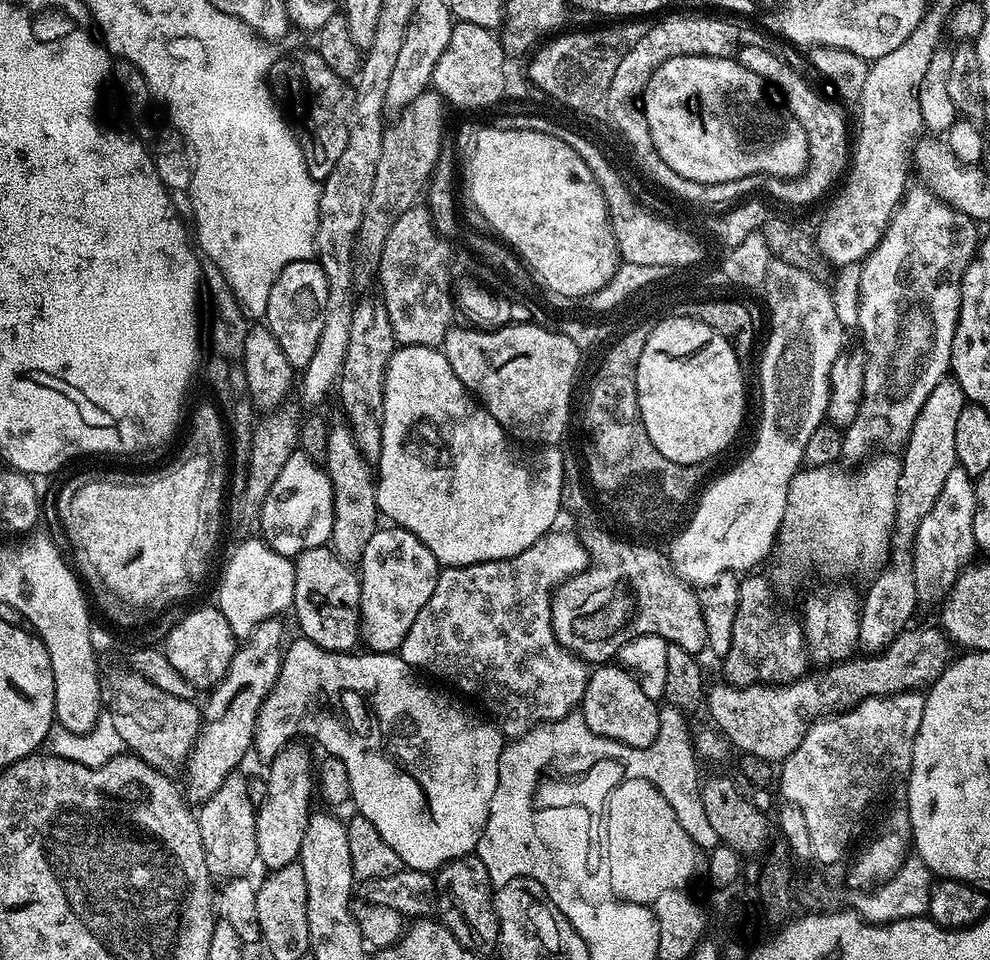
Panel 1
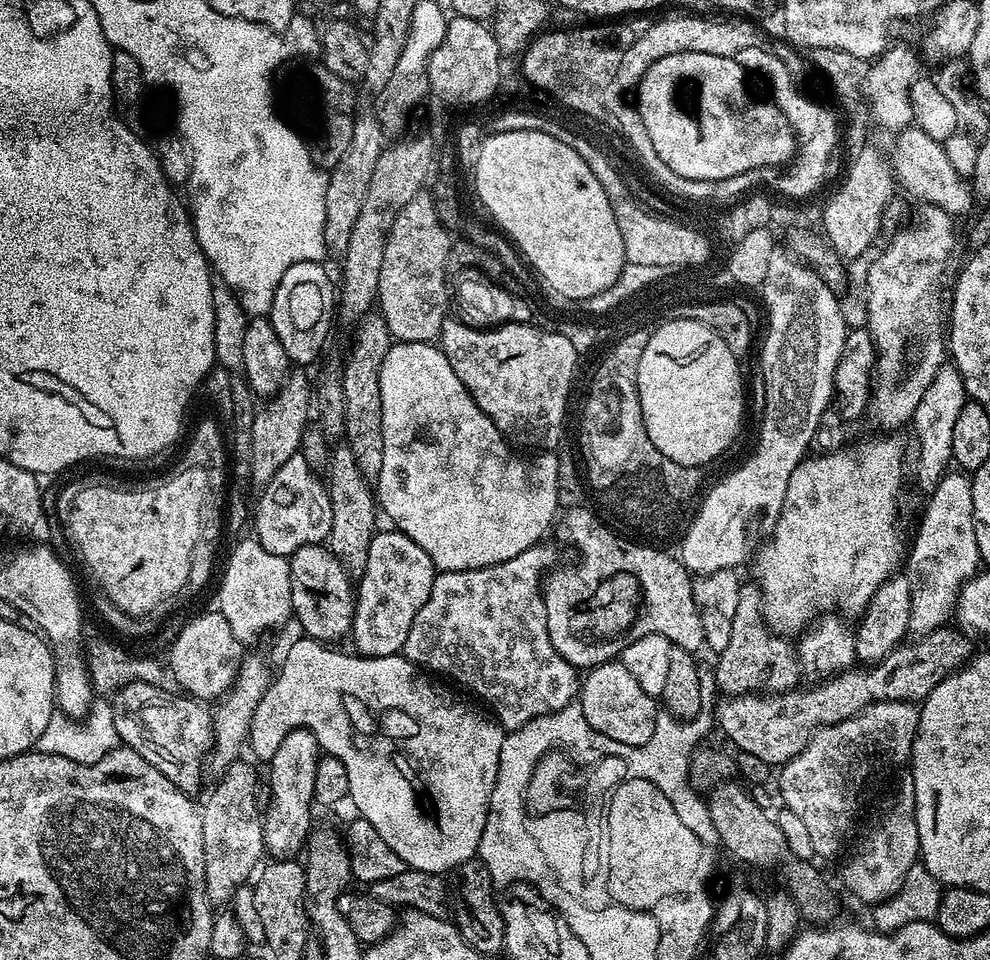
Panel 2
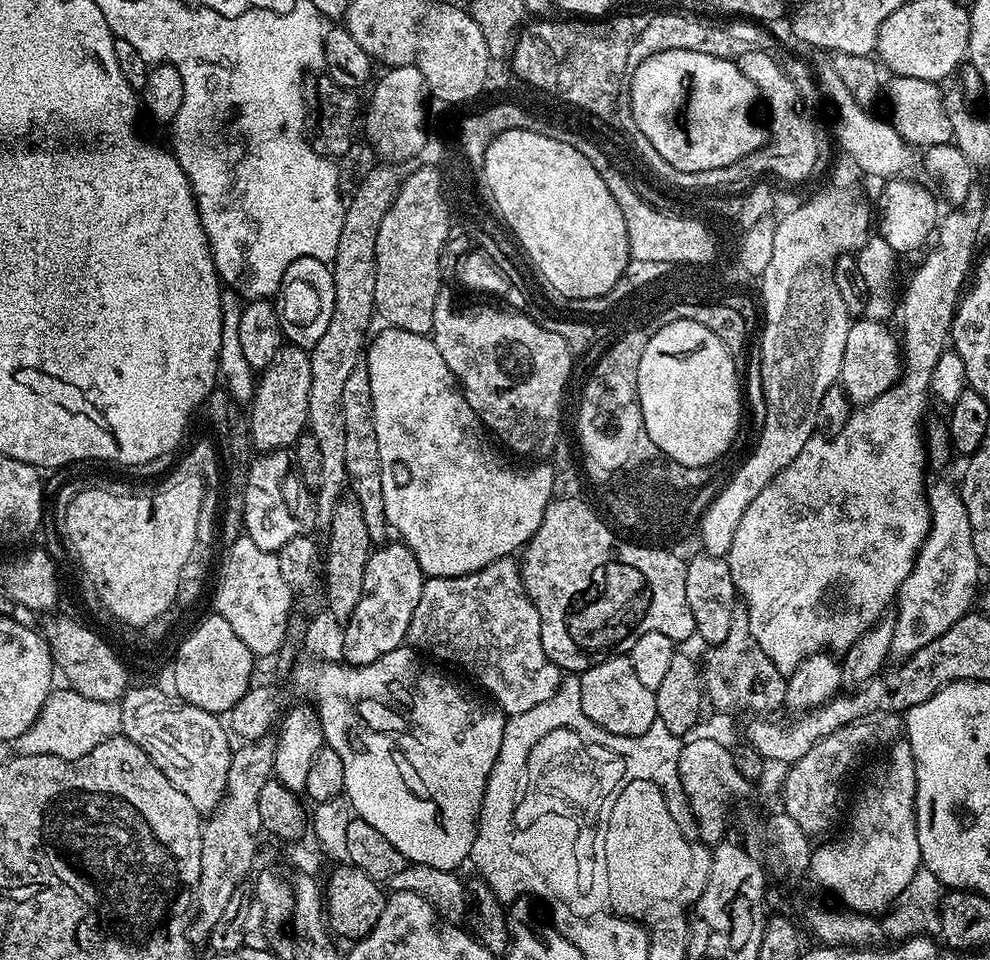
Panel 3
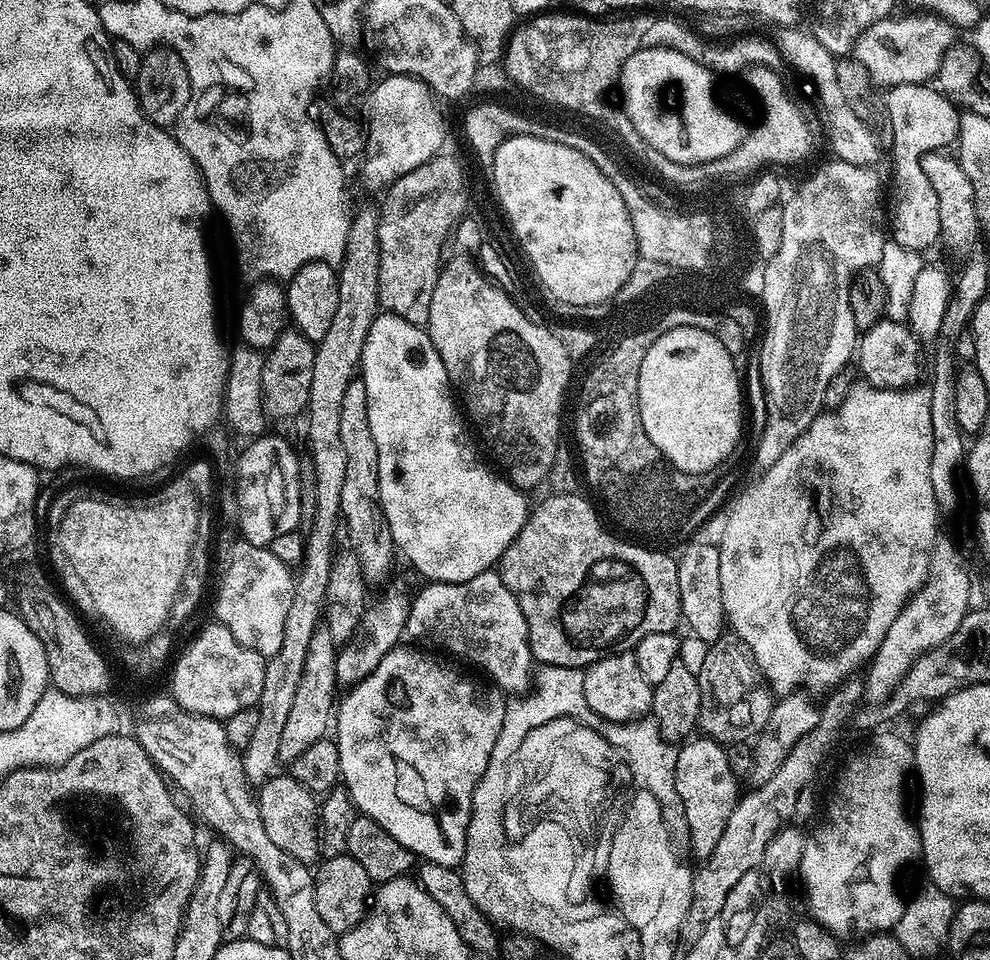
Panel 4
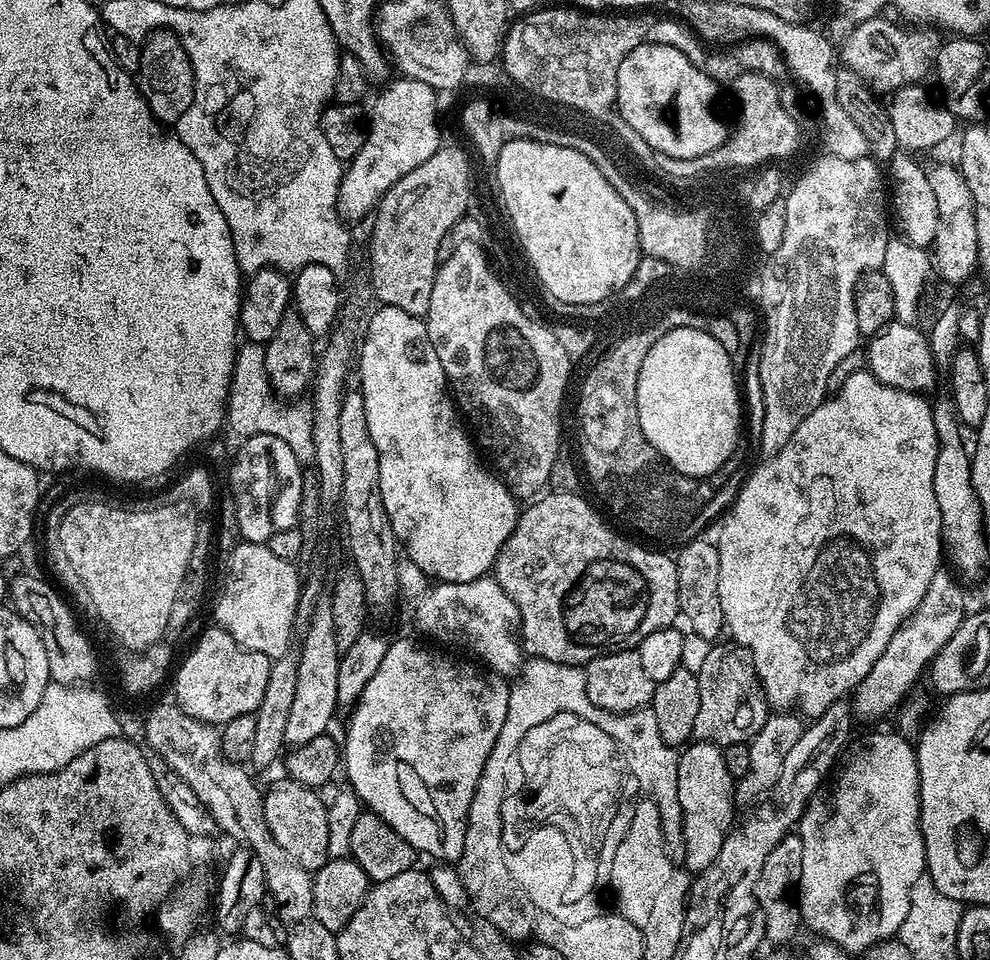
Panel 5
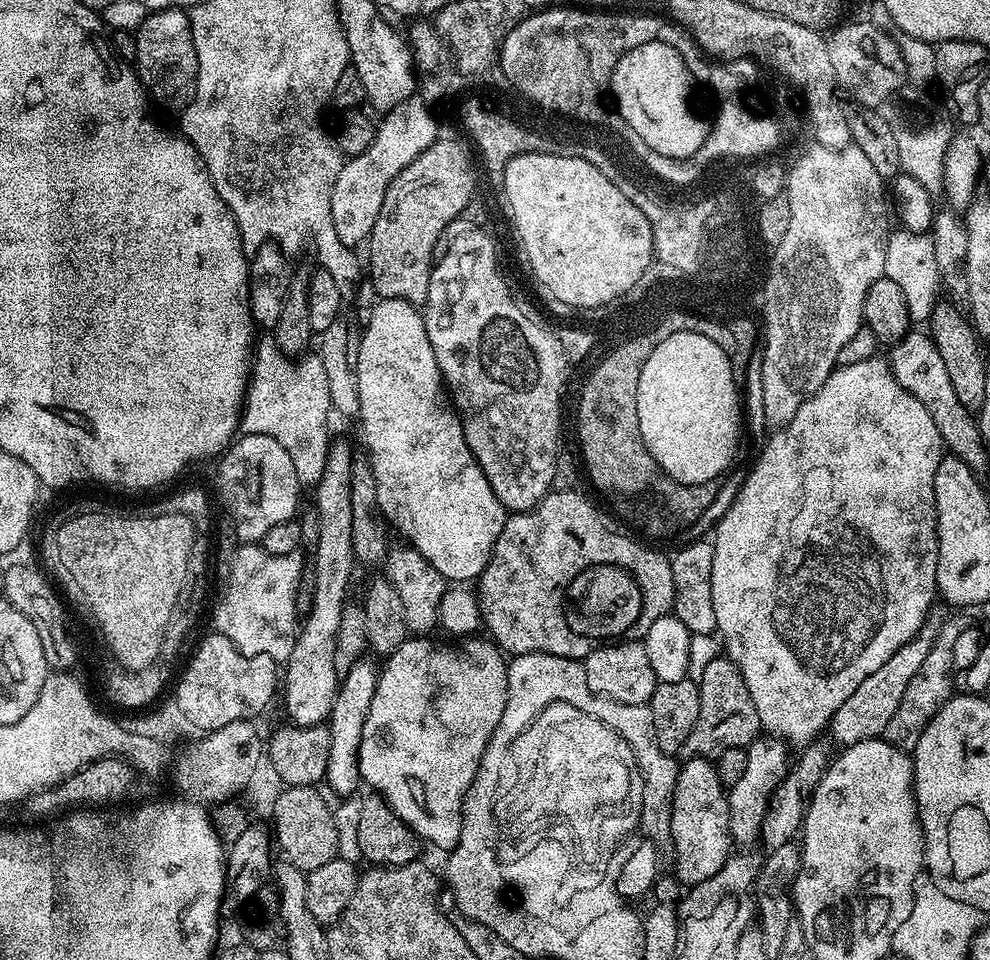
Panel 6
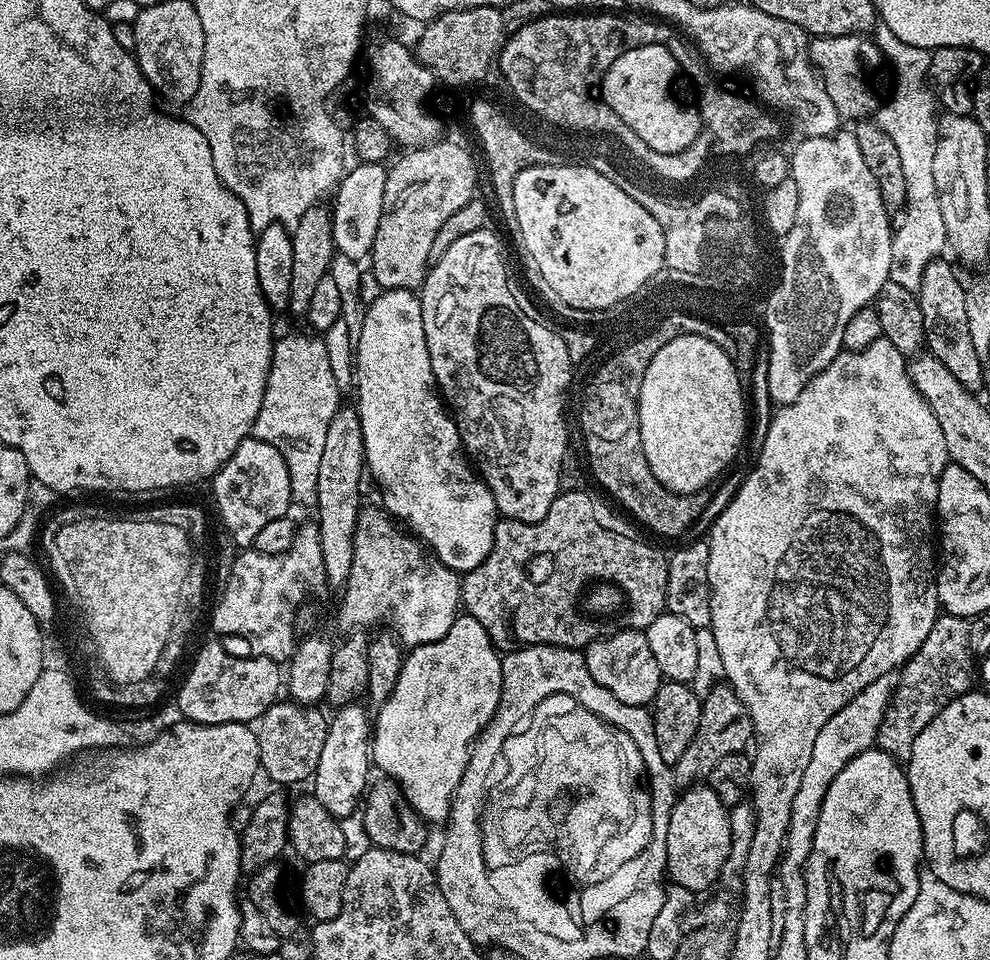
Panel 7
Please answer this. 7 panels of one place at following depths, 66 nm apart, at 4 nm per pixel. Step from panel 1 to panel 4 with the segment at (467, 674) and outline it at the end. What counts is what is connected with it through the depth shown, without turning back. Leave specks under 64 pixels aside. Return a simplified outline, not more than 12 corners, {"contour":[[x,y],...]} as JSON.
{"contour":[[489,570],[428,582],[404,627],[477,664],[505,694],[534,684],[528,622]]}

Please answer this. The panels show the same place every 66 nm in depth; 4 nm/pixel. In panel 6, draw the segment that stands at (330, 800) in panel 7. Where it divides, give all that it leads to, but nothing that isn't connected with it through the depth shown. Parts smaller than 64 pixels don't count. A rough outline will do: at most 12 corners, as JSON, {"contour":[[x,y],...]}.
{"contour":[[375,659],[343,673],[324,780],[340,798],[361,787],[362,726],[374,702]]}

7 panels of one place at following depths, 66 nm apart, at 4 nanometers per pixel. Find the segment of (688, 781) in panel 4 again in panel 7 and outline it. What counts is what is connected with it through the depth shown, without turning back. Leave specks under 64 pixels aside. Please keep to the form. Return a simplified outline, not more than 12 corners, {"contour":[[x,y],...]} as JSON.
{"contour":[[707,784],[677,797],[664,843],[677,887],[723,877],[727,805]]}

